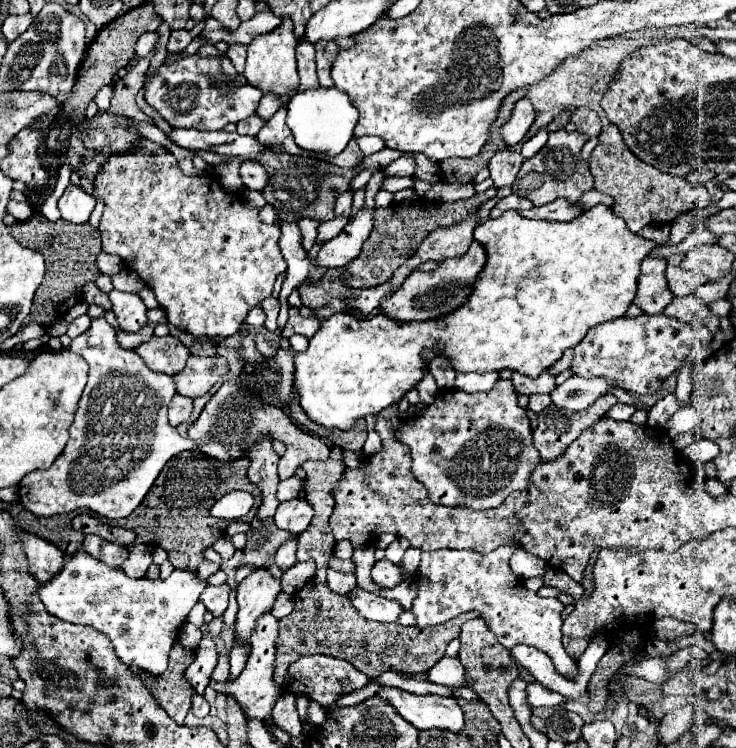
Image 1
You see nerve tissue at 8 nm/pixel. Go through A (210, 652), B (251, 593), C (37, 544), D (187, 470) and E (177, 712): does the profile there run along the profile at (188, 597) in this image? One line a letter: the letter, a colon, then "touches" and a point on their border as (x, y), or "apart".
A: apart
B: apart
C: touches (55, 572)
D: touches (186, 570)
E: touches (168, 662)

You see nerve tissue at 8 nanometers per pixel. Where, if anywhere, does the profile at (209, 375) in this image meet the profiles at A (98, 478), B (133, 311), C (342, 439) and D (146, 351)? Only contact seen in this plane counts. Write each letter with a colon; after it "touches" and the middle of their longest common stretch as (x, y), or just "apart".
A: touches (175, 384)
B: apart
C: apart
D: touches (183, 368)

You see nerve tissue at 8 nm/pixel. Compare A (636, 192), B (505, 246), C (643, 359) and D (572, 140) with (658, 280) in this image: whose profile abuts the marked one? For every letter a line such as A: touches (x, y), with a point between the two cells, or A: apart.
A: apart
B: touches (638, 277)
C: touches (652, 314)
D: apart

